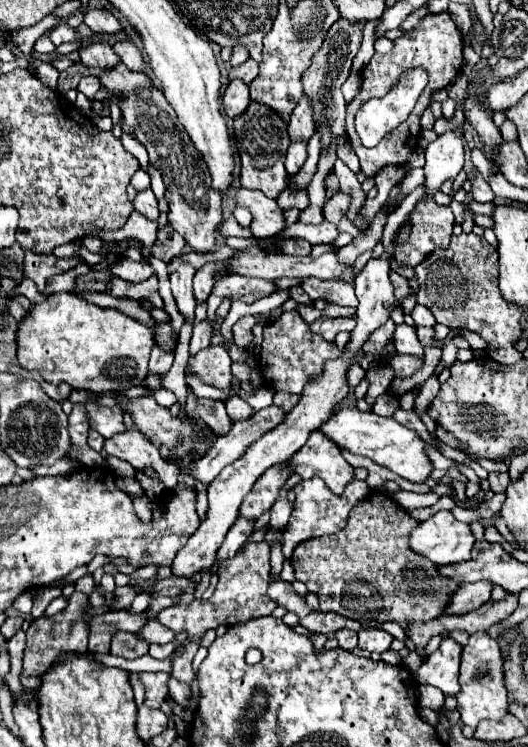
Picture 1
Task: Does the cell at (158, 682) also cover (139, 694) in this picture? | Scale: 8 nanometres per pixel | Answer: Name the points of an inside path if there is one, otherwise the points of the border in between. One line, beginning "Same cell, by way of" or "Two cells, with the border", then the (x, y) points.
Two cells, with the border (139, 672), (140, 681), (144, 685), (146, 690), (146, 699), (144, 699), (144, 705)

